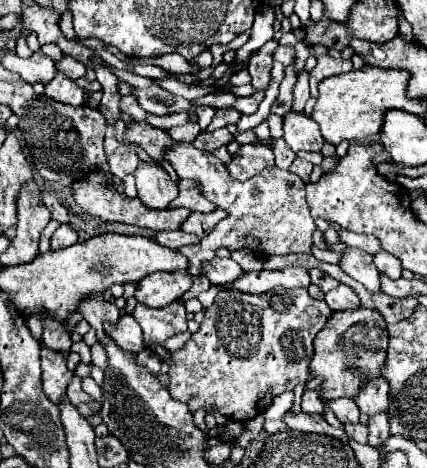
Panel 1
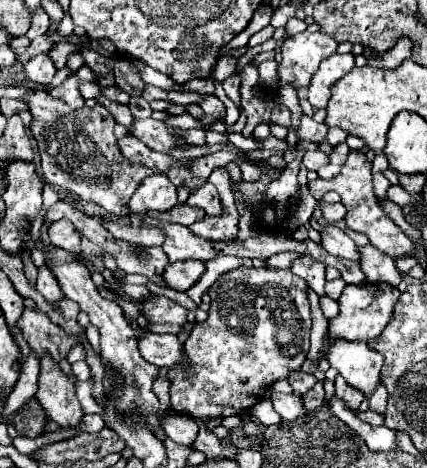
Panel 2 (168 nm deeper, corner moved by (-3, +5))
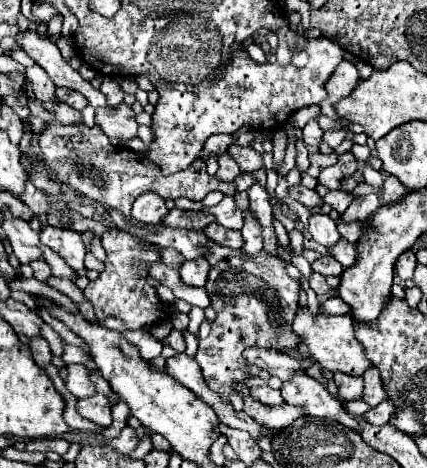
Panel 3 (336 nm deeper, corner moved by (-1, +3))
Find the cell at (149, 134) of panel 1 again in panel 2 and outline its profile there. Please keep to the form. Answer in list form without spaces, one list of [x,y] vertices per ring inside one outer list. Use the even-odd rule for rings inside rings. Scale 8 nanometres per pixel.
[[[98,96],[96,100],[98,100],[100,104],[104,104],[104,106],[110,110],[110,114],[114,116],[114,120],[116,120],[118,124],[124,124],[126,128],[132,128],[134,116],[132,116],[132,112],[130,112],[128,106],[122,106],[122,104],[118,104],[118,102],[112,102],[112,100],[104,98],[104,96]]]

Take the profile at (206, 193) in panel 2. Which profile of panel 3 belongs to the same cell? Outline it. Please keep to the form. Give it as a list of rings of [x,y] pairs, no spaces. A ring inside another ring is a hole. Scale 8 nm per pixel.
[[[224,196],[224,200],[204,212],[210,212],[216,216],[216,222],[222,224],[224,228],[234,228],[234,230],[240,230],[242,228],[242,214],[240,210],[234,206],[234,198],[232,196]]]

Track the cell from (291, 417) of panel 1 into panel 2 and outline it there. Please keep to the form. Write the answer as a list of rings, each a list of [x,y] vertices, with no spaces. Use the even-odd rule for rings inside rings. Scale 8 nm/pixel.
[[[270,394],[270,400],[274,404],[274,410],[280,414],[284,422],[294,422],[300,416],[310,414],[310,410],[304,408],[302,398],[298,394]]]

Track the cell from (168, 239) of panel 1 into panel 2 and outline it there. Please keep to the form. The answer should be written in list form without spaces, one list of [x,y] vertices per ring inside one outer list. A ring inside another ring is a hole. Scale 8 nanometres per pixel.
[[[104,222],[104,228],[112,232],[116,240],[126,240],[138,246],[162,246],[166,240],[166,232],[160,226],[122,226],[118,222]]]

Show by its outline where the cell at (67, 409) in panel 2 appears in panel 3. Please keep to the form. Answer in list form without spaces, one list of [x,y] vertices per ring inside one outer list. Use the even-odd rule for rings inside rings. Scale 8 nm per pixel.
[[[34,336],[30,338],[30,344],[28,344],[30,352],[32,352],[32,358],[34,362],[40,366],[40,368],[46,368],[52,360],[52,352],[50,352],[50,346],[48,342],[42,338],[42,336]]]

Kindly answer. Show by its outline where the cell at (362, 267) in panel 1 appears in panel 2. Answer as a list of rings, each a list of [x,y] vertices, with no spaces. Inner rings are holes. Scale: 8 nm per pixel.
[[[326,226],[326,230],[322,230],[322,246],[326,248],[326,252],[330,252],[338,258],[360,264],[358,246],[338,226]]]

